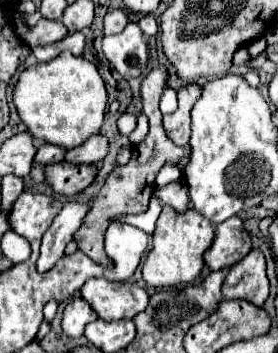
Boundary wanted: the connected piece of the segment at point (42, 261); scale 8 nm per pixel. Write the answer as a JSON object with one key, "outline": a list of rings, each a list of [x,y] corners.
{"outline":[[[75,201],[67,203],[61,209],[61,213],[55,217],[51,227],[43,235],[41,255],[37,261],[39,273],[47,273],[63,257],[65,245],[73,239],[73,233],[75,229],[79,229],[83,217],[87,215],[87,209],[89,209],[89,203],[75,203]]]}

